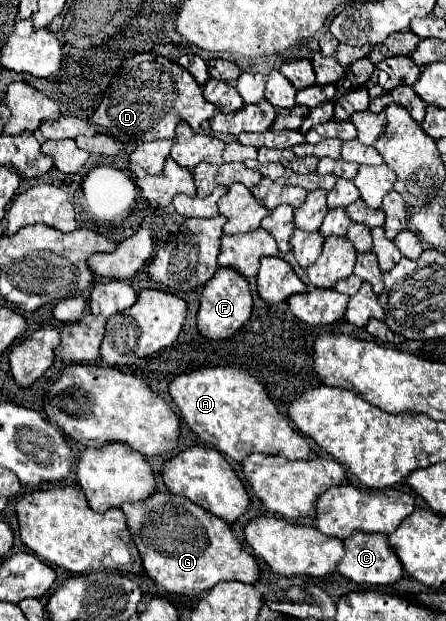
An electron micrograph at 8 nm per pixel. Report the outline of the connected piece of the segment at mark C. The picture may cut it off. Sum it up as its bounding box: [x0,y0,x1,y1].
[338,532,404,586]

